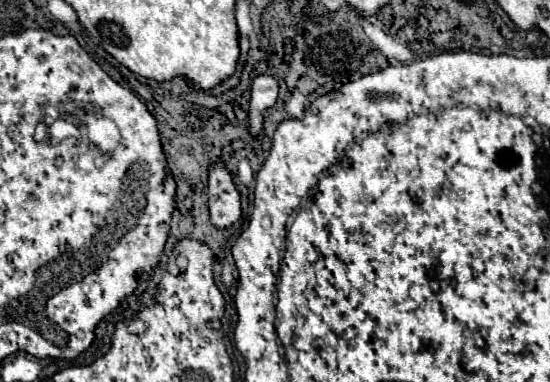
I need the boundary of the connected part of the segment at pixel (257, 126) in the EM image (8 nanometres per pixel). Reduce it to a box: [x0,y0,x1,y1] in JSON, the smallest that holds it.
[250,76,278,136]

